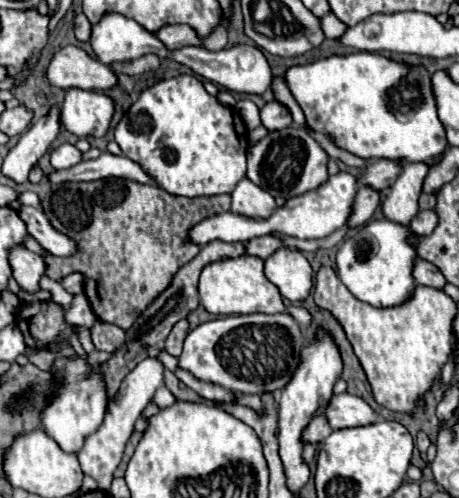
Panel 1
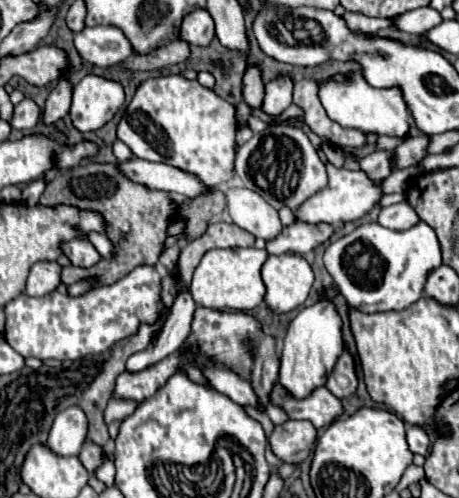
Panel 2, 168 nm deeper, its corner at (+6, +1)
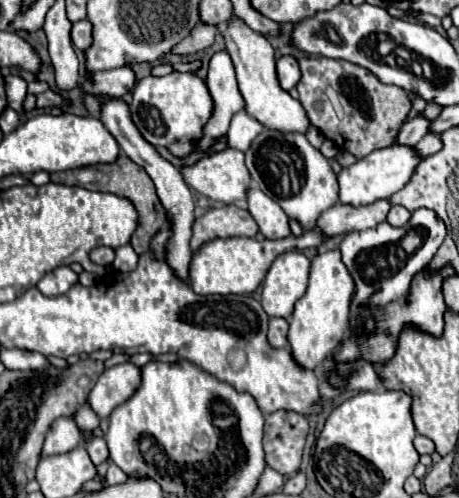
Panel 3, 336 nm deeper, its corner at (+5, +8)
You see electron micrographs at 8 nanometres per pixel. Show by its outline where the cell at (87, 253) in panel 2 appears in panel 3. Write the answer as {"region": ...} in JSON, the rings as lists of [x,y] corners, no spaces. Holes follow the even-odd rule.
{"region":[[[93,248],[89,258],[91,258],[91,262],[95,262],[95,264],[107,266],[107,264],[111,264],[111,262],[113,262],[115,254],[113,254],[113,248]]]}

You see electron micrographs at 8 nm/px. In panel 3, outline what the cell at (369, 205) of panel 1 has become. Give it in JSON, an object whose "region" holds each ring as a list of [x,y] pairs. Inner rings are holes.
{"region":[[[417,114],[411,122],[403,124],[403,128],[399,128],[393,144],[403,144],[403,146],[415,146],[425,134],[427,134],[427,126],[429,120],[425,120],[421,114]]]}

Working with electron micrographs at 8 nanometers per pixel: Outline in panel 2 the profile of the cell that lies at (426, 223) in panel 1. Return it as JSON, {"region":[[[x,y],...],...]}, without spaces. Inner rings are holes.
{"region":[[[396,203],[396,205],[390,205],[390,207],[384,207],[380,211],[380,217],[378,217],[378,223],[388,227],[388,229],[394,229],[394,231],[406,231],[410,227],[414,227],[414,223],[418,223],[418,215],[416,211],[406,203]]]}

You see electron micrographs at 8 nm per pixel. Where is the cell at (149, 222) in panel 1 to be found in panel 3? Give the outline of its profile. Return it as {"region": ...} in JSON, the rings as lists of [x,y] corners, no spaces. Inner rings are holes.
{"region":[[[125,154],[119,156],[119,160],[111,162],[111,164],[93,164],[89,168],[77,168],[77,170],[67,170],[67,172],[53,172],[51,174],[51,182],[55,184],[73,184],[73,186],[81,186],[87,190],[95,190],[95,192],[111,192],[117,196],[123,196],[127,200],[133,202],[139,220],[137,220],[137,228],[131,236],[131,246],[135,246],[137,254],[145,254],[151,248],[151,238],[155,236],[155,232],[159,232],[159,228],[163,228],[163,218],[165,218],[165,210],[155,194],[155,184],[153,180],[147,176],[147,172],[143,172],[141,166],[137,166],[133,160],[129,160]],[[85,170],[91,170],[87,174],[83,174]],[[85,176],[85,180],[83,180]]]}

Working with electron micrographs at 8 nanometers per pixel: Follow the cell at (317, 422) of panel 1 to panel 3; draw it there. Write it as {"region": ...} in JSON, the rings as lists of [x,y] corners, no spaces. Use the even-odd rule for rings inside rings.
{"region":[[[277,410],[265,420],[265,460],[283,476],[291,476],[303,458],[309,422],[303,414],[291,410]]]}

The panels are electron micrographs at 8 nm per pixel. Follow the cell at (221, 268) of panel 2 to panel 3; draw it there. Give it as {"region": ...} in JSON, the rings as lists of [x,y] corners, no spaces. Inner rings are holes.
{"region":[[[307,230],[301,236],[287,236],[281,240],[255,240],[255,238],[225,238],[225,240],[213,240],[199,248],[197,254],[193,254],[191,266],[189,266],[189,280],[191,288],[201,294],[251,294],[259,288],[259,284],[265,280],[267,268],[271,262],[287,252],[287,250],[303,250],[309,246],[319,246],[325,240],[323,234],[315,230]]]}

